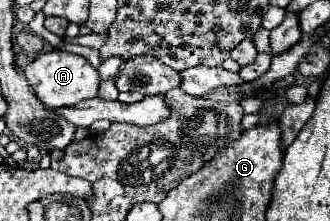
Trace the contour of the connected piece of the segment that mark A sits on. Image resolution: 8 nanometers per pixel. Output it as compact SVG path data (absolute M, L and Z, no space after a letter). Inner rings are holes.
M66 51L42 53L32 63L26 65L24 73L26 73L30 85L34 87L36 97L52 109L72 107L84 99L92 99L98 95L98 85L100 85L98 71L84 57L74 55L74 53L66 53Z

